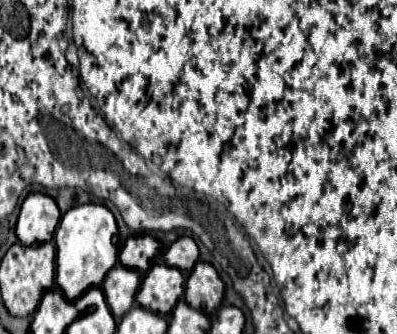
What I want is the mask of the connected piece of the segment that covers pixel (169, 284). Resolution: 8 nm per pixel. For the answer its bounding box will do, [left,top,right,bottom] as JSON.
[135,264,185,316]

